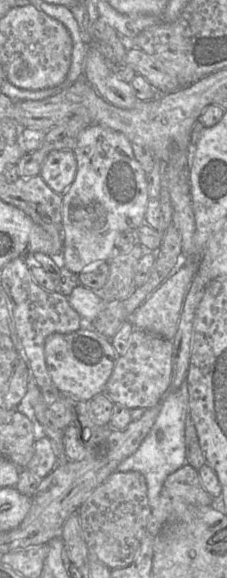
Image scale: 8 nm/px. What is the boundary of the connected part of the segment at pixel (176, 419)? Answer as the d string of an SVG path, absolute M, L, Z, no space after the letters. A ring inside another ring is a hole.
M186 379L179 388L169 391L161 400L161 409L148 435L144 438L138 449L124 459L117 467L119 472L137 471L146 479L147 497L151 509L157 507L160 491L165 479L186 464L186 448L185 448L185 422L188 416L188 385ZM162 430L164 437L162 440L157 439L157 432Z

